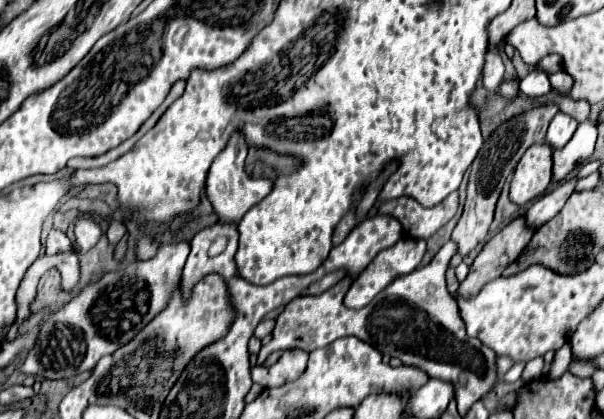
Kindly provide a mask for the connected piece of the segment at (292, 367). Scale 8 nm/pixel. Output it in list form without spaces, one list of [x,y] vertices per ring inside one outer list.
[[[286,350],[282,352],[282,356],[278,358],[276,364],[272,364],[270,368],[266,366],[252,366],[250,368],[250,376],[256,384],[264,386],[264,388],[278,387],[280,384],[286,384],[288,380],[296,380],[304,368],[306,368],[306,360],[308,354],[302,350]]]

